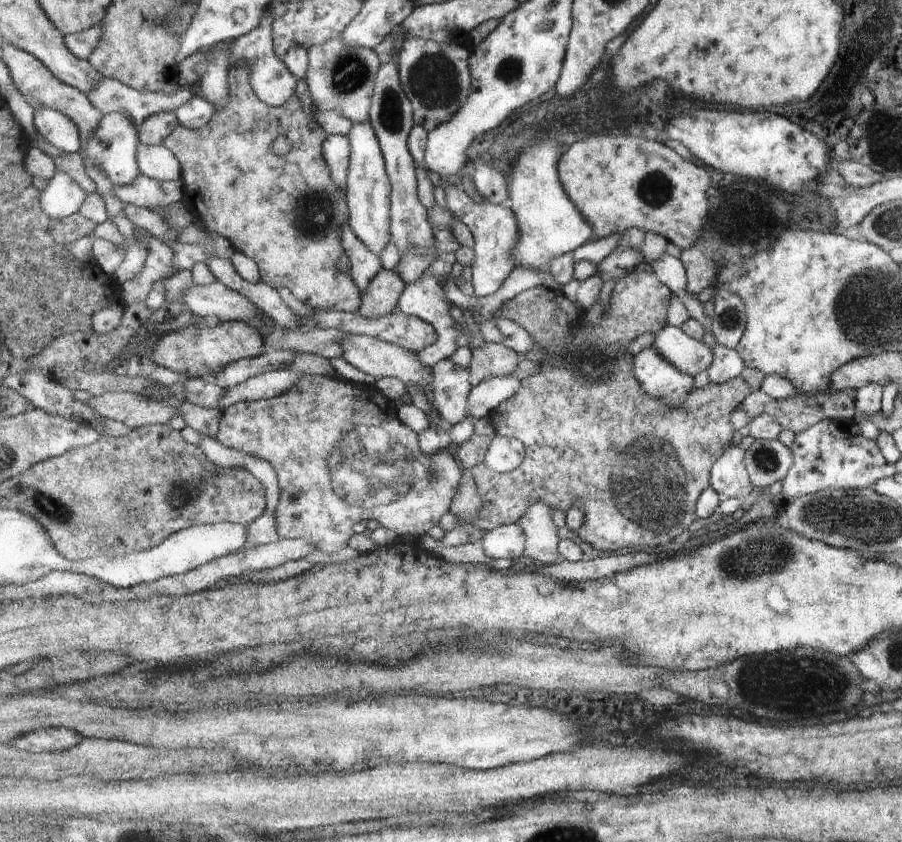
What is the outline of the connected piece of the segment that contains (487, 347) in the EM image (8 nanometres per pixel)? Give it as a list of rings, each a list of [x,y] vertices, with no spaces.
[[[489,341],[482,342],[480,347],[470,348],[470,353],[472,358],[469,368],[472,385],[474,387],[479,386],[485,379],[506,377],[507,375],[513,374],[513,372],[517,372],[517,366],[519,366],[519,362],[522,360],[519,358],[520,354],[516,350]]]

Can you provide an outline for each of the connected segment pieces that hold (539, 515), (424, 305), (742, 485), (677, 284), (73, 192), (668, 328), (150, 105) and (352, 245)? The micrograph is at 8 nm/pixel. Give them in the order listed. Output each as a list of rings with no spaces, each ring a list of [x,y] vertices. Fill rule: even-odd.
[[[537,501],[517,523],[527,537],[525,557],[545,566],[567,561],[559,552],[559,527],[553,522],[553,509],[549,503]]]
[[[439,252],[437,260],[435,260],[431,268],[425,272],[423,278],[416,283],[407,285],[407,288],[400,298],[398,308],[401,312],[430,322],[435,327],[435,332],[437,332],[439,336],[435,344],[423,348],[421,352],[416,352],[417,358],[419,358],[425,366],[432,367],[446,358],[451,358],[451,356],[457,352],[457,348],[459,348],[458,338],[461,332],[456,329],[456,322],[451,312],[452,304],[442,285],[446,279],[450,278],[449,276],[451,276],[451,270],[453,270],[455,262],[458,262],[458,260],[454,253]]]
[[[729,446],[711,468],[711,487],[725,497],[743,499],[752,489],[751,479],[744,465],[744,449]]]
[[[664,253],[651,264],[660,281],[664,282],[683,302],[689,316],[697,319],[703,328],[710,330],[710,318],[703,314],[703,304],[700,304],[697,295],[688,289],[686,268],[682,259]]]
[[[54,169],[53,177],[42,191],[42,207],[49,217],[67,220],[80,212],[87,192],[70,174]]]
[[[666,324],[654,335],[651,347],[677,370],[692,377],[713,364],[709,348],[700,340],[692,339],[681,327]]]
[[[103,77],[103,80],[96,86],[90,93],[88,94],[88,97],[90,98],[90,101],[93,103],[93,106],[97,107],[97,110],[100,110],[104,115],[108,115],[111,113],[123,113],[124,115],[128,115],[130,119],[132,119],[132,122],[136,124],[137,128],[140,128],[143,126],[143,123],[146,121],[147,118],[153,115],[158,115],[159,113],[168,113],[172,112],[175,114],[176,110],[179,110],[185,103],[188,103],[193,97],[197,97],[197,94],[195,94],[191,89],[185,89],[182,88],[176,95],[168,95],[167,93],[146,93],[146,92],[139,92],[138,90],[135,90],[134,88],[131,88],[130,86],[127,86],[126,84],[123,84],[120,80],[112,79]]]
[[[351,225],[340,226],[340,237],[344,244],[344,252],[350,261],[350,273],[361,294],[371,281],[381,272],[381,259],[369,250],[369,247],[353,232]]]

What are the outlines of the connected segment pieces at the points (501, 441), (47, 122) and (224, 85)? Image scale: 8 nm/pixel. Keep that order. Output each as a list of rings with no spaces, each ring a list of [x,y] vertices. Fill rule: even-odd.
[[[497,434],[490,444],[483,464],[495,473],[503,474],[519,468],[525,460],[526,448],[521,440]]]
[[[39,109],[33,112],[35,129],[56,147],[67,153],[82,150],[82,138],[77,123],[66,114],[55,109]]]
[[[223,43],[215,45],[212,48],[211,53],[206,55],[213,55],[214,58],[210,61],[210,65],[206,70],[203,78],[203,96],[205,100],[208,100],[213,106],[219,109],[224,109],[230,105],[230,84],[228,81],[228,74],[230,69],[229,55],[226,47],[222,46]]]

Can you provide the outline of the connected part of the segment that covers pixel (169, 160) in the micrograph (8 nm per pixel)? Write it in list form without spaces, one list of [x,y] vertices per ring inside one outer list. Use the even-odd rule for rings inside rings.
[[[140,142],[137,149],[137,160],[140,166],[140,172],[150,176],[156,181],[176,181],[182,178],[182,166],[177,157],[171,157],[168,148],[165,145],[146,145]]]

